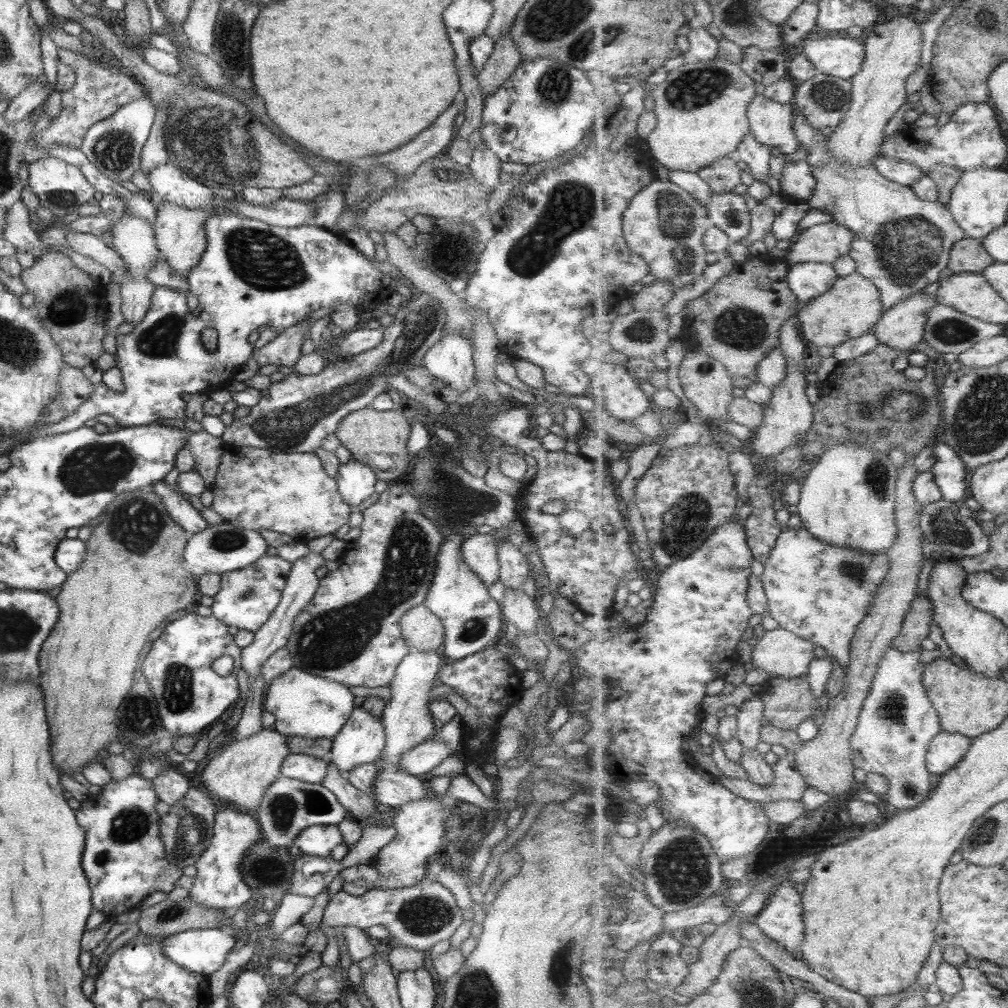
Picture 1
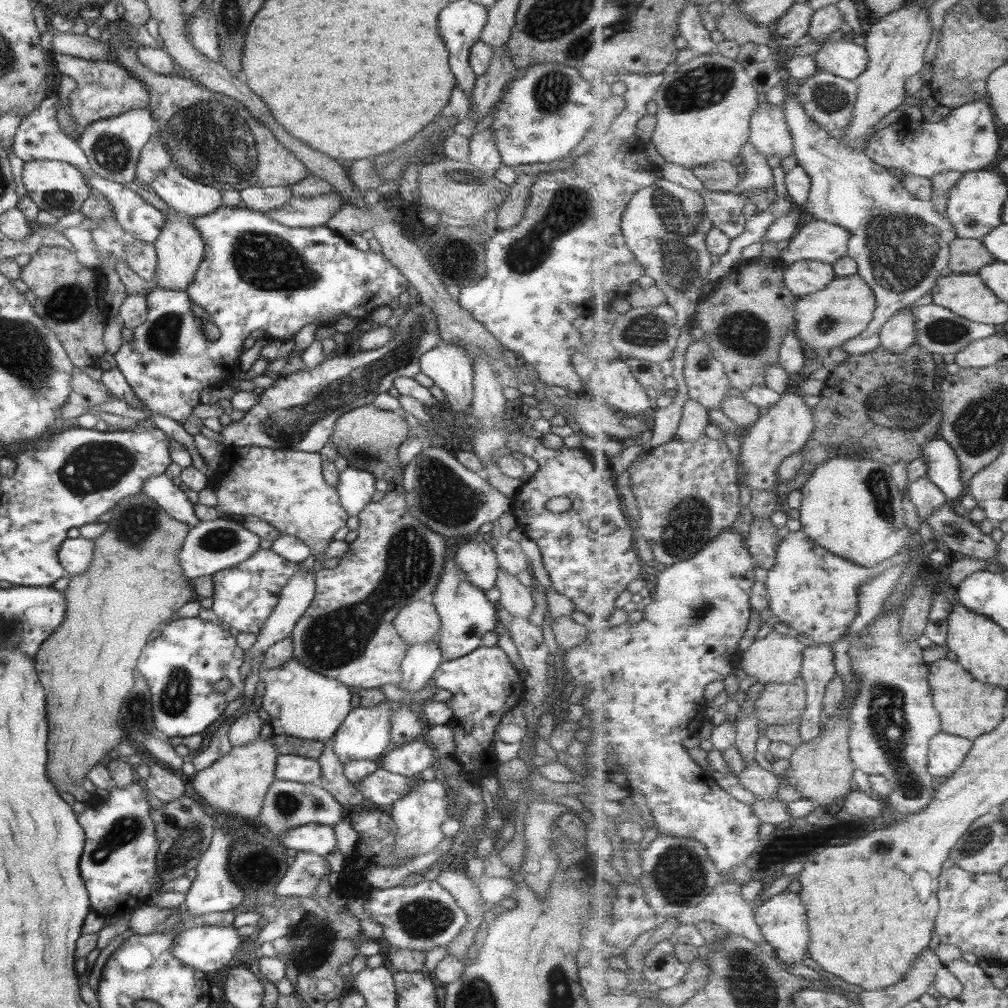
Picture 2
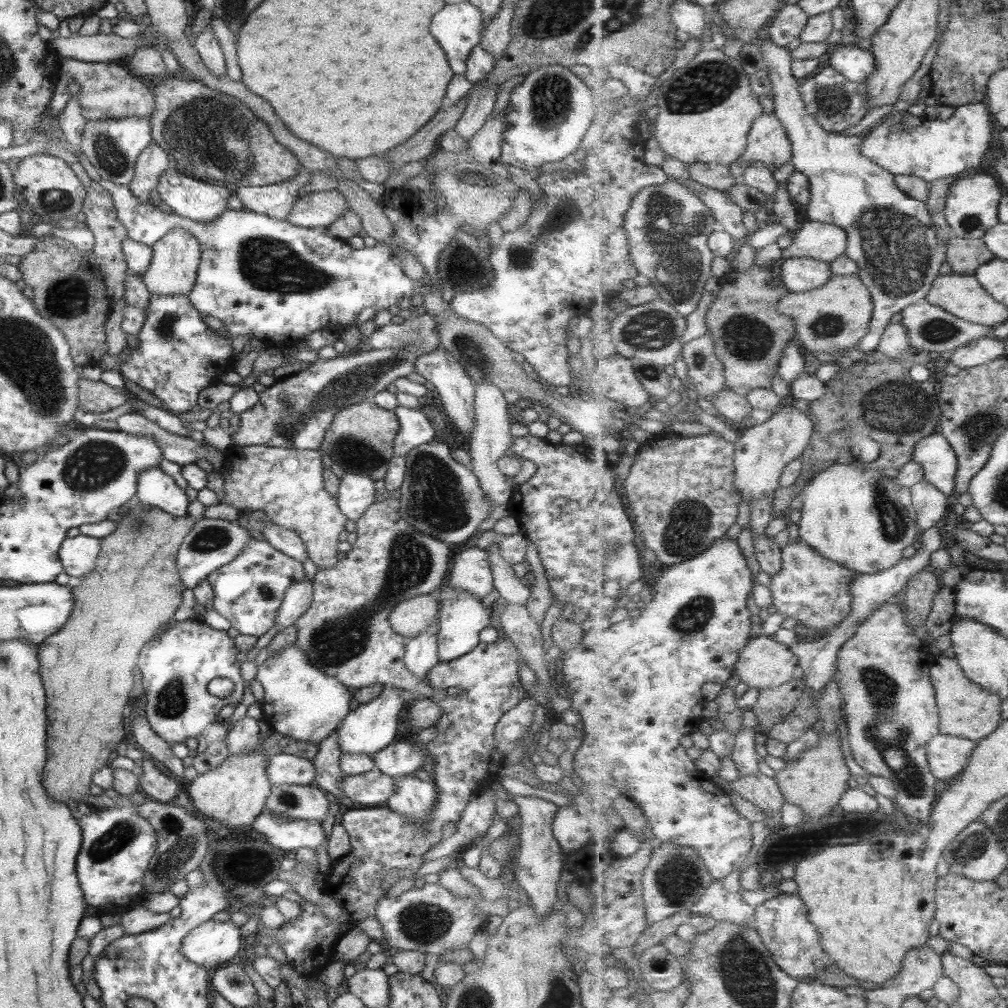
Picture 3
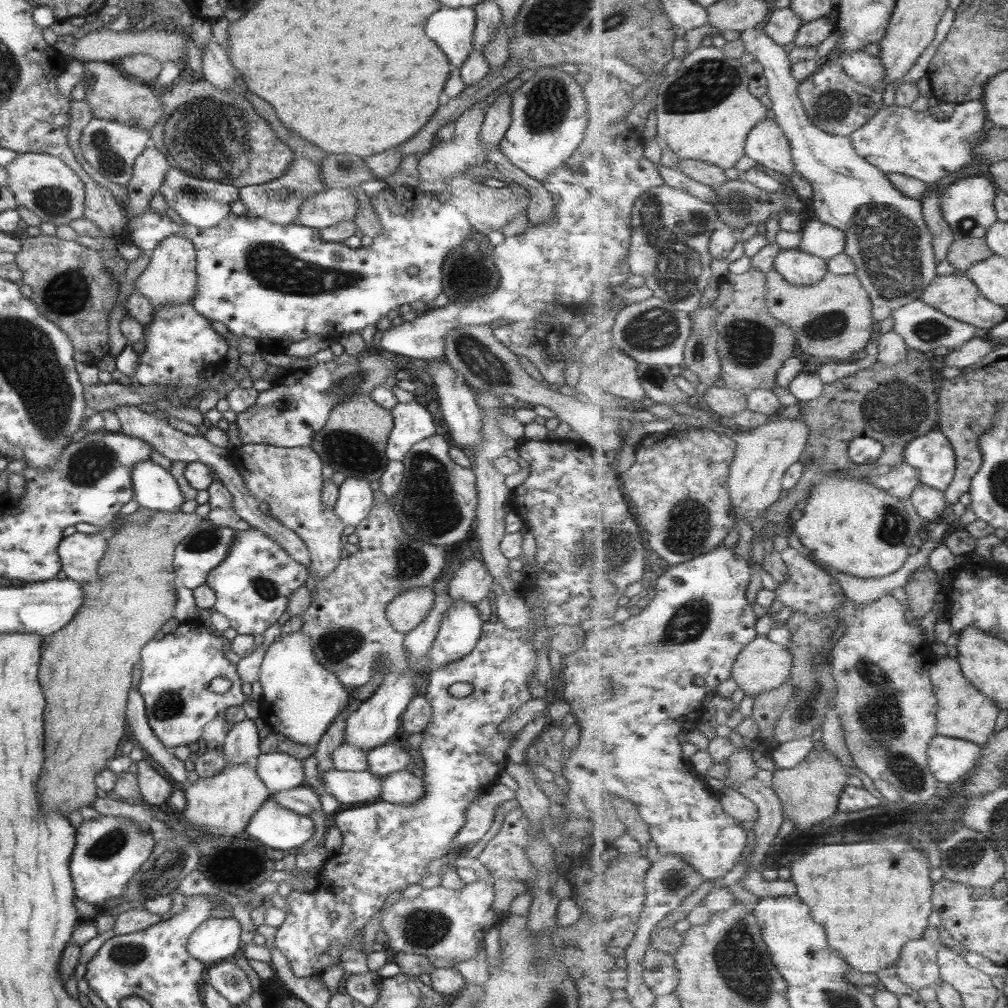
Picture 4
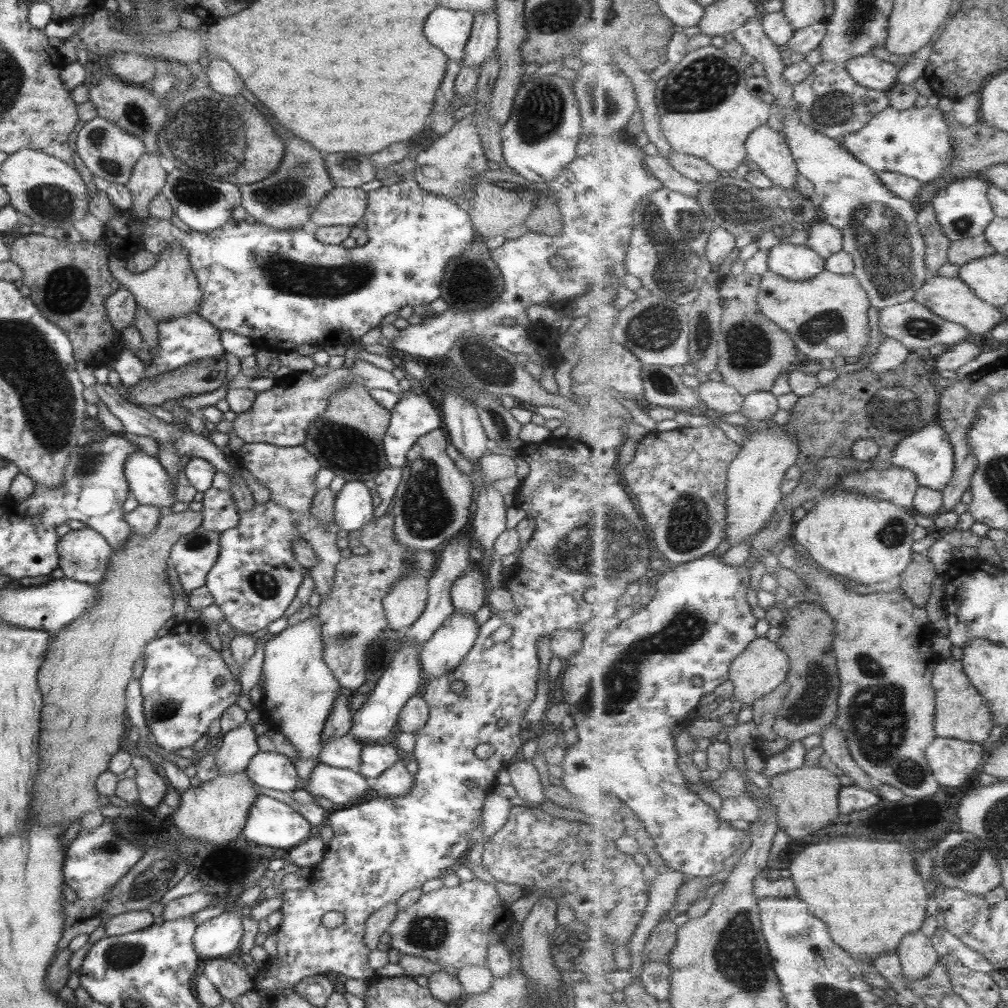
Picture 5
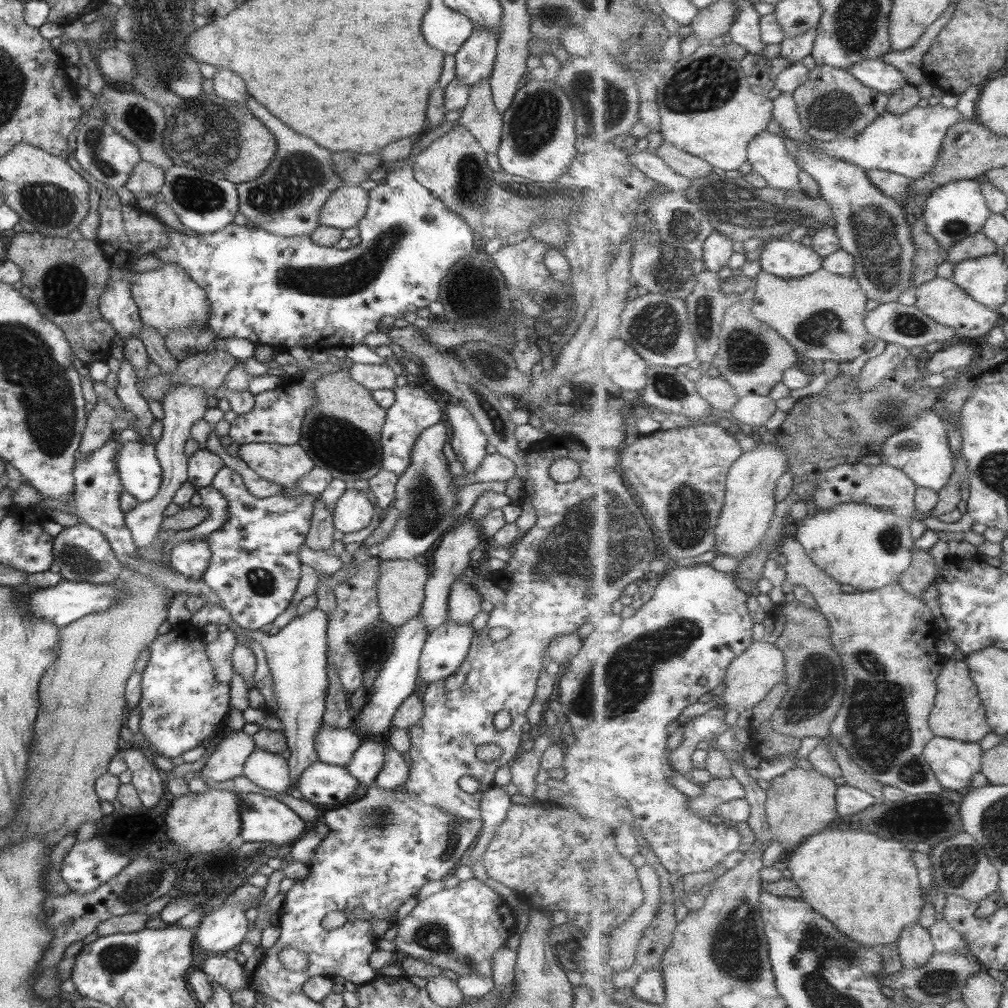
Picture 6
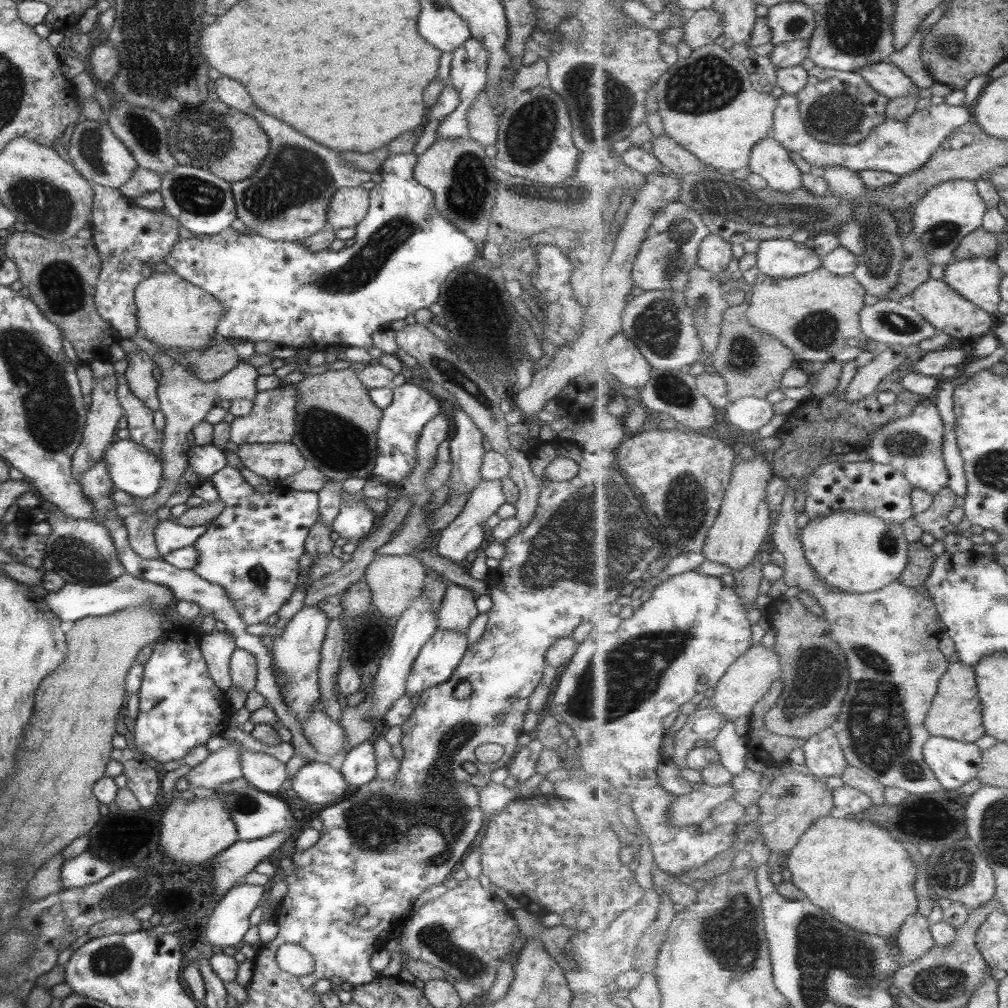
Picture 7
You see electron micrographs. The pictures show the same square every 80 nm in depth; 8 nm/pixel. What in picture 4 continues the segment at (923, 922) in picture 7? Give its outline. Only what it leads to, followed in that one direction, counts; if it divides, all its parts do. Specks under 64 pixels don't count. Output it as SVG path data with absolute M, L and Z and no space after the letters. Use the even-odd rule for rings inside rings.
M924 938L904 944L896 964L901 982L913 990L934 987L942 980L938 963L938 948Z

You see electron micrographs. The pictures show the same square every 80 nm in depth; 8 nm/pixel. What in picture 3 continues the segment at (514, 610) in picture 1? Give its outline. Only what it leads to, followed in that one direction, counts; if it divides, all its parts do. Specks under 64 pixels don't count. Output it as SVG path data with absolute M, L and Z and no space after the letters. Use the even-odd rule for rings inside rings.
M492 542L484 548L492 576L492 585L494 590L507 604L517 604L525 606L530 595L528 585L515 577L508 562L505 562L498 551L498 542Z

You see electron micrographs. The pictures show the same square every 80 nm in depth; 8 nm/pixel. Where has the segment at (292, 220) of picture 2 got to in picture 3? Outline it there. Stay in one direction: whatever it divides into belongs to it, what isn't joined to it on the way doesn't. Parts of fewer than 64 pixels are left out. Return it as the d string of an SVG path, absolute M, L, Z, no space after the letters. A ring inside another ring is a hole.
M337 189L315 192L297 198L286 221L305 228L327 228L346 210L350 208Z

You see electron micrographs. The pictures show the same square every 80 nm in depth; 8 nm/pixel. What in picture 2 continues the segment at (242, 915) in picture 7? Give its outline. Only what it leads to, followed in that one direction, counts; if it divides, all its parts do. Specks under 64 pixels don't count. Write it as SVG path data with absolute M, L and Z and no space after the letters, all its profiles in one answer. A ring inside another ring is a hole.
M233 925L183 928L174 938L172 953L183 964L216 973L236 956L241 939Z

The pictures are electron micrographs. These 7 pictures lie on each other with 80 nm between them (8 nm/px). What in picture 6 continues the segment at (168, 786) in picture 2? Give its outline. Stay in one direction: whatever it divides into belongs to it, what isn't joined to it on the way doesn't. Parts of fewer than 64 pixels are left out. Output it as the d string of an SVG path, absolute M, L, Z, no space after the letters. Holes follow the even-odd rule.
M137 747L117 752L120 752L125 768L131 772L130 783L137 791L140 804L144 807L155 806L163 794L163 782L151 756Z

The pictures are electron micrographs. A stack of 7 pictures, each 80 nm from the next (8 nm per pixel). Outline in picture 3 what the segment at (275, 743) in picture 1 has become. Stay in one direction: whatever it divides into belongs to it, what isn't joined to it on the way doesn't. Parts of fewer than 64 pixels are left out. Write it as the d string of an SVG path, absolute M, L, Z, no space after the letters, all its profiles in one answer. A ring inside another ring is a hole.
M257 748L243 754L231 754L215 769L199 773L195 779L186 783L192 812L231 828L249 826L264 809L270 795L270 782L265 776L266 758L267 755L261 754L260 748Z

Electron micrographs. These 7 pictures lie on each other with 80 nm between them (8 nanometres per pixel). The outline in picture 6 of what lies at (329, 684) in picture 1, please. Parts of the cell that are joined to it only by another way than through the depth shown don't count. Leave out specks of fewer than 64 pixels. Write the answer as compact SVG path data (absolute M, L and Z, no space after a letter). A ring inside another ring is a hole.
M205 605L196 613L192 613L189 619L191 625L200 629L205 624L225 625L231 632L241 632L245 638L255 640L259 646L264 648L265 660L271 672L273 692L276 698L276 708L270 710L270 715L280 720L283 726L282 734L286 740L286 746L290 750L288 757L288 773L290 789L296 788L299 775L312 762L317 761L313 738L315 732L322 722L324 709L325 687L327 686L327 662L326 654L326 629L327 620L325 613L315 608L303 616L293 618L285 627L281 628L277 634L268 636L257 630L245 630L239 628L231 620L227 610L217 605Z

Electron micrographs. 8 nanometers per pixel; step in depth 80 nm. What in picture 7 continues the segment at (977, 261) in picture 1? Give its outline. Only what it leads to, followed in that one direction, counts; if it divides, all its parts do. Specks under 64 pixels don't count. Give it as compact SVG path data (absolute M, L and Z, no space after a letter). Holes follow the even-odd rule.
M985 227L974 230L961 242L960 246L952 254L953 261L969 258L989 257L994 258L999 252L1000 246L996 235Z

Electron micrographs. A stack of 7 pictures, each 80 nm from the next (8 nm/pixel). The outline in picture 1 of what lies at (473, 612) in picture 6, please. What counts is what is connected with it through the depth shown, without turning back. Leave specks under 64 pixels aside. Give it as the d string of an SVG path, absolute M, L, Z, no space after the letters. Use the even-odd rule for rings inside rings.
M494 532L476 533L460 544L460 555L485 586L491 586L498 580L498 560L496 557L496 542L499 540Z

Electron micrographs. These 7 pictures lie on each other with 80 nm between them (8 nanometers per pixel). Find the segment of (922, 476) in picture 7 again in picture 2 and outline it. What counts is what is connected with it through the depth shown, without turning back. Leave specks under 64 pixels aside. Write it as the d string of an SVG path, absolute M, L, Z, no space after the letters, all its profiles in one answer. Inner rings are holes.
M941 437L931 439L922 456L929 465L928 477L948 496L951 502L958 502L965 492L962 481L960 458L956 450Z

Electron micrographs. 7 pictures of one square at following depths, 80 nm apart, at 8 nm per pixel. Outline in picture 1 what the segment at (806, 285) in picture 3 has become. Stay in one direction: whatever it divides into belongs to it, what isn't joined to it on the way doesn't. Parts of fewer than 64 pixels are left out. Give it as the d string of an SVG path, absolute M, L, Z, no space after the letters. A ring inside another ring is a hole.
M803 262L791 266L788 283L801 303L820 297L836 284L839 278L833 264L825 262Z

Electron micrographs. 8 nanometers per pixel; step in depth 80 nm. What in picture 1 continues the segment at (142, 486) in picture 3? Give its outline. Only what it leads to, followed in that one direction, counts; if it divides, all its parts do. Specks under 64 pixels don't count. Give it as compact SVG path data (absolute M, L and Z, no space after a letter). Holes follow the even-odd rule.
M163 479L155 481L151 487L163 503L169 518L177 523L177 526L180 526L185 533L195 534L208 525L188 500L179 497L177 488L169 486Z

